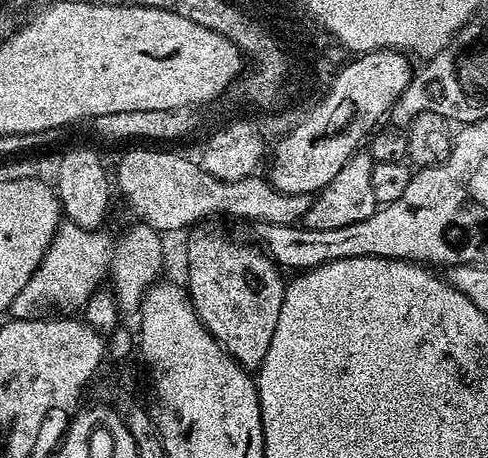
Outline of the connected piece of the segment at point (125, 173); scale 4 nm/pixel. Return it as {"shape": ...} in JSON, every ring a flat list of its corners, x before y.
{"shape":[[129,150,121,158,121,163,117,166,117,174,115,170,115,186,121,189,121,194,123,197,129,201,129,206,138,214,137,218,140,219,142,223,150,225,151,228,160,231,167,232,167,230,181,230,184,226,192,227,194,224,192,222,197,222,200,218,207,218,211,214,230,214,233,218,246,218,249,224,256,224,258,222,266,222,267,224,279,224,280,226,292,226,294,224,300,223,306,212,308,212,311,205,311,198,308,194,283,194,279,192,275,187,272,186,264,177,252,176,238,180,237,182,223,182,217,179,211,174,211,172,204,169,200,161,195,160,192,162,189,158,184,158,181,154,172,154,169,150]]}

